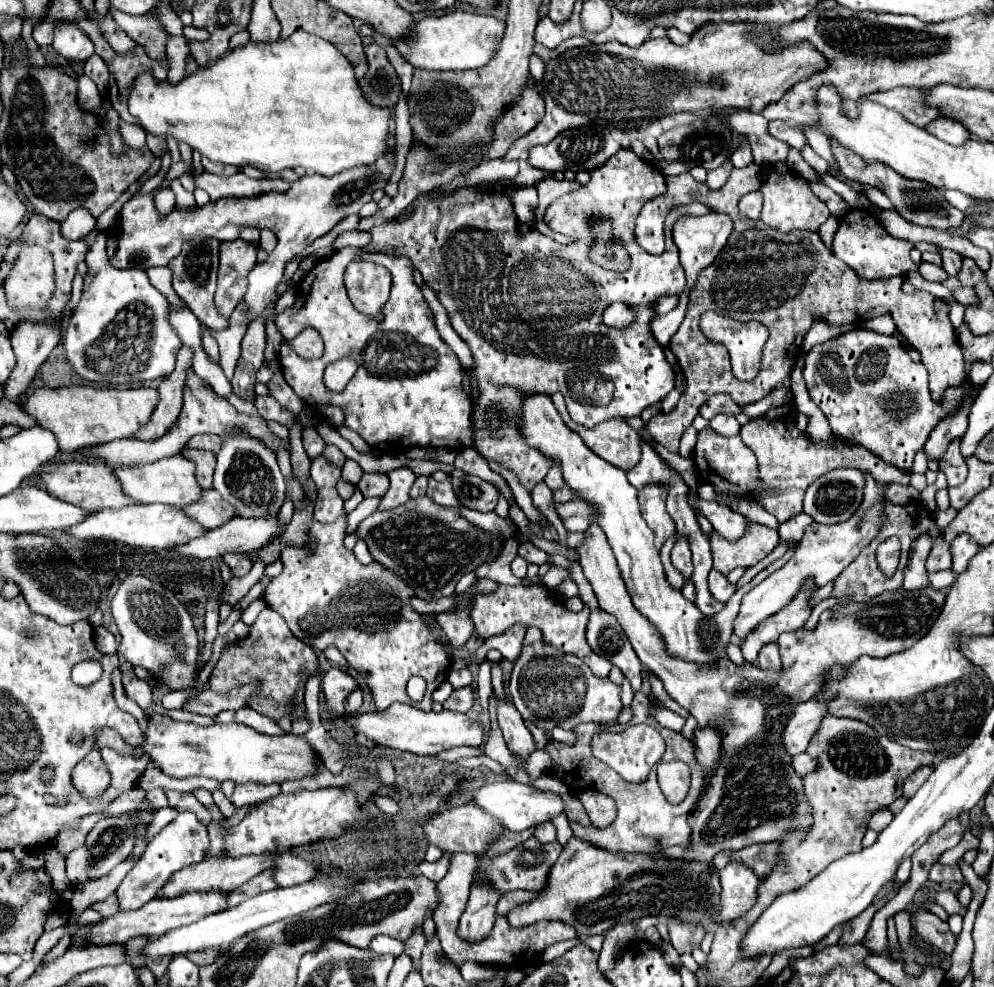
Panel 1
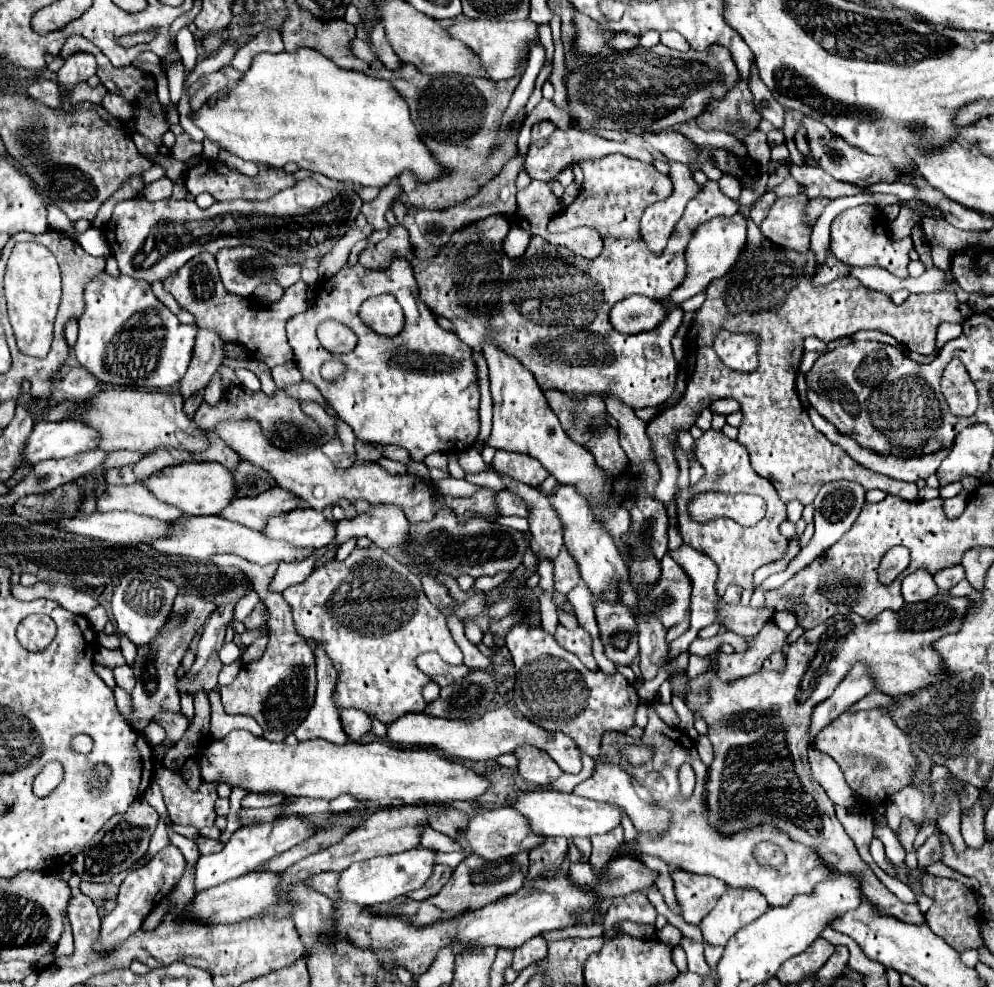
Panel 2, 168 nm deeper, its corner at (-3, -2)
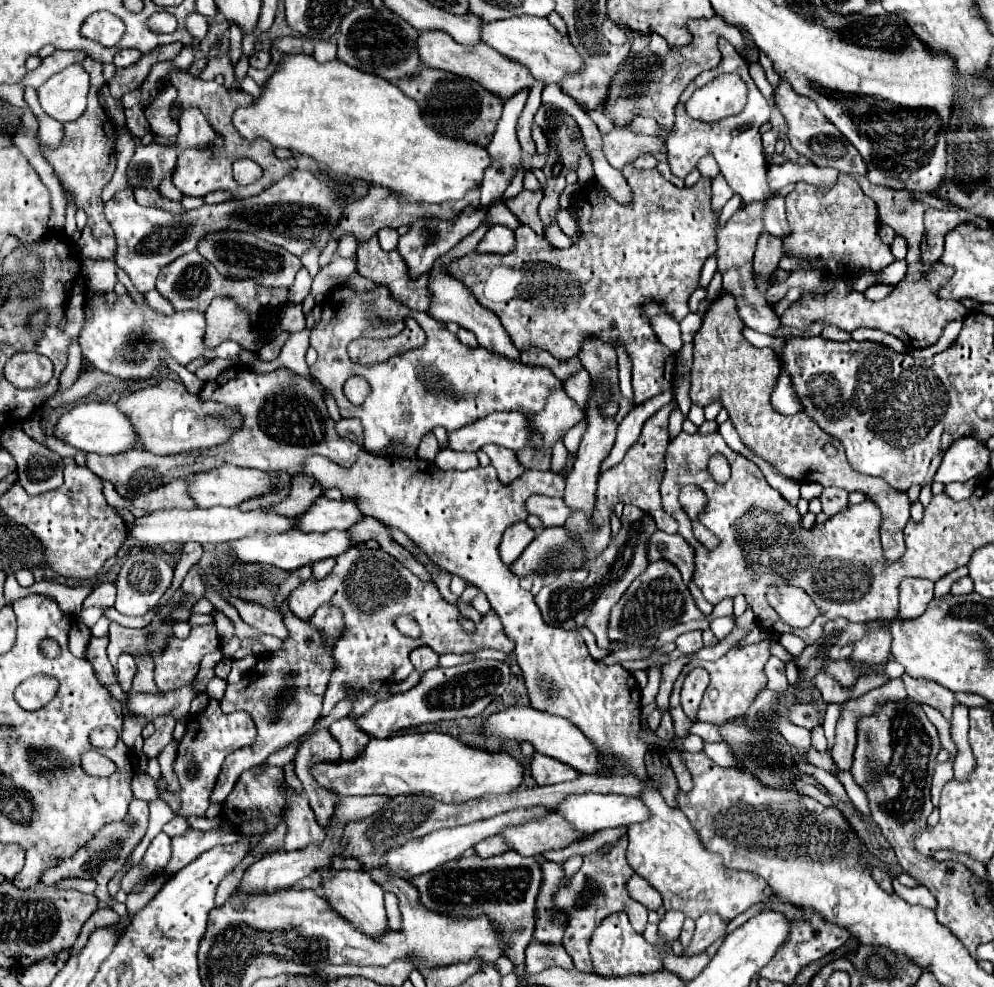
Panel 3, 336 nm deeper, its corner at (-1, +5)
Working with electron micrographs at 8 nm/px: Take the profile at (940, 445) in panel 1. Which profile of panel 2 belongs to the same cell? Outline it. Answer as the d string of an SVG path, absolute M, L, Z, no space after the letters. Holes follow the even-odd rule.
M808 408L810 420L816 426L816 430L820 430L822 434L826 434L826 438L832 444L838 444L850 458L854 458L856 462L860 462L860 466L884 474L888 478L894 480L902 480L902 482L918 482L918 480L926 480L930 474L934 474L940 466L940 462L944 460L944 456L948 454L948 450L940 450L936 454L928 454L928 456L920 456L920 458L898 458L898 456L880 456L874 454L872 450L860 448L852 438L840 434L830 422L826 422L816 410Z

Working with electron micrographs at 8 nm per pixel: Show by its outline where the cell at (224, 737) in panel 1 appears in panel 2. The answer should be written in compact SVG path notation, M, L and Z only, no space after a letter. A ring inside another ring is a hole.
M244 730L232 732L224 740L204 746L198 754L198 764L202 778L208 782L228 782L232 786L244 786L250 792L280 792L286 798L310 796L334 800L340 794L350 794L362 802L376 802L378 808L390 808L394 806L394 800L400 800L402 804L416 804L422 800L440 804L476 800L490 788L490 780L486 776L426 748L410 750L390 742L346 742L336 746L324 740L288 746L284 742L276 744L256 738Z

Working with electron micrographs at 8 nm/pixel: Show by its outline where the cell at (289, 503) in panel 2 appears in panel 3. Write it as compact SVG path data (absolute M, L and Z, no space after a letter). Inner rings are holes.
M294 475L290 493L284 501L274 503L274 507L264 507L264 511L274 511L276 515L284 517L298 517L302 511L306 511L312 503L312 499L320 497L320 487L310 479L308 475Z

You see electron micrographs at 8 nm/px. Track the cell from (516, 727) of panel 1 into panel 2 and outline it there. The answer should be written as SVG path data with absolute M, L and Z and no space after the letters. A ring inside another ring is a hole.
M534 746L518 748L516 756L518 756L518 762L520 762L518 772L530 784L550 786L558 776L564 774L560 770L560 766L546 752L542 752L542 750L534 748Z

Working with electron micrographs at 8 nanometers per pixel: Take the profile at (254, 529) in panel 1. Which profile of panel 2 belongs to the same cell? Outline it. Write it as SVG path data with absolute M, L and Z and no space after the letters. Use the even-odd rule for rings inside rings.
M302 506L288 514L272 516L264 528L264 534L268 538L286 540L294 546L324 548L334 540L336 526L336 520L330 520L322 512L316 512L308 506Z

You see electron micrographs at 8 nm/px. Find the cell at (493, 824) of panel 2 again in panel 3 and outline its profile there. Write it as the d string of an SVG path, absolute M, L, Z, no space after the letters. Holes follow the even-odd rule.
M546 813L540 819L532 819L520 825L504 827L498 833L510 847L522 857L538 857L544 851L566 847L566 843L574 839L582 839L578 831L570 831L562 819L554 813Z

